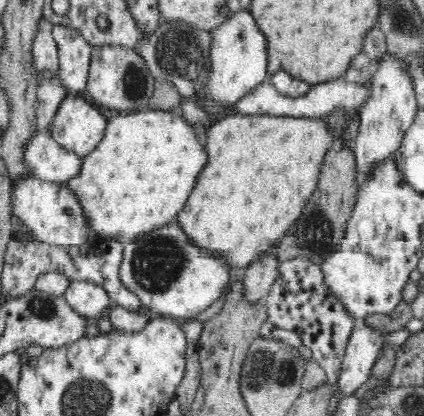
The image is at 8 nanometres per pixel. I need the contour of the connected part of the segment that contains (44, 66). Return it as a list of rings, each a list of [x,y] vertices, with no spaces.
[[[44,19],[35,40],[34,54],[38,69],[40,71],[48,70],[56,76],[60,70],[60,59],[52,28],[52,23]]]

